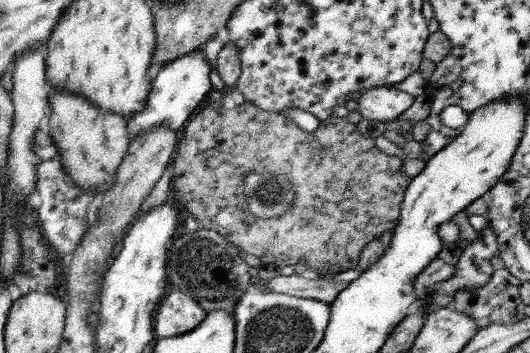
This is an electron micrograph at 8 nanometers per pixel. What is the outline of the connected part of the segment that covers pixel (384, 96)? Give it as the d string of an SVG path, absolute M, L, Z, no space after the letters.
M382 86L372 88L365 94L361 93L361 96L357 99L357 111L365 119L383 123L393 122L413 102L415 102L414 96L397 90L397 88Z

